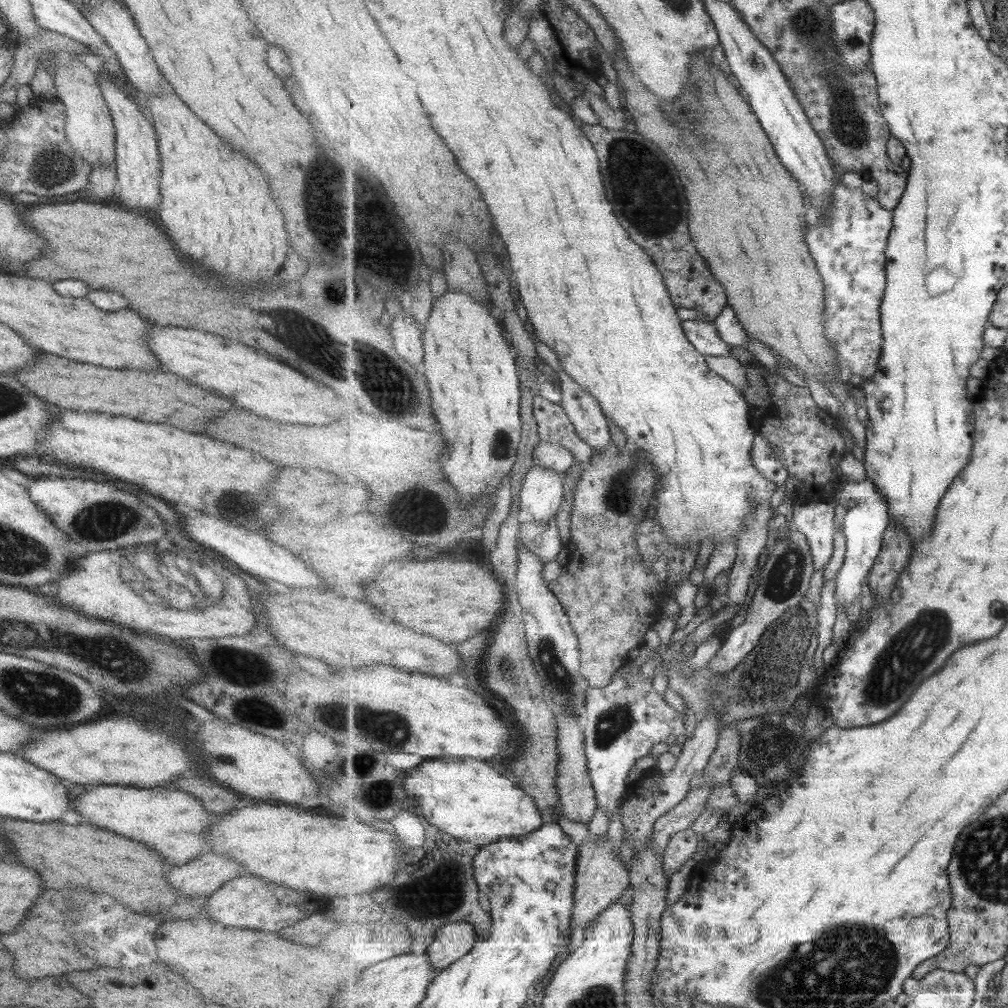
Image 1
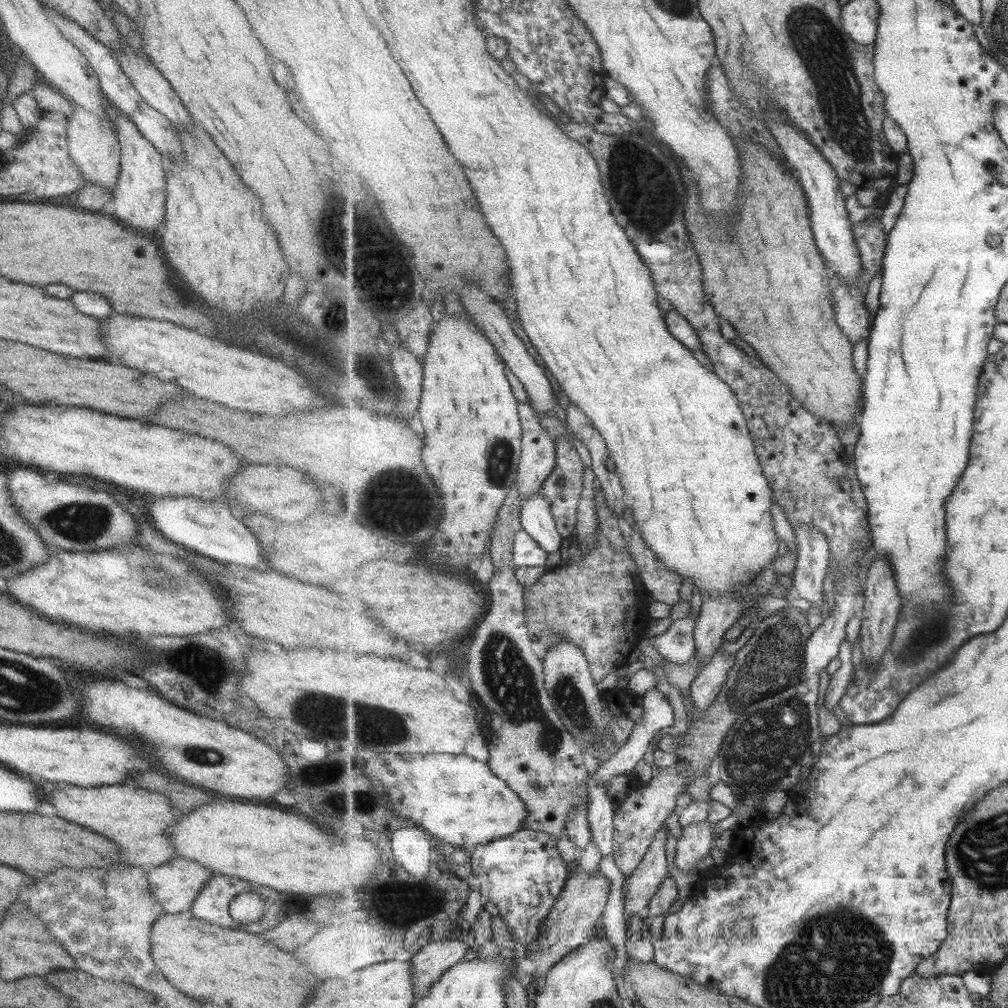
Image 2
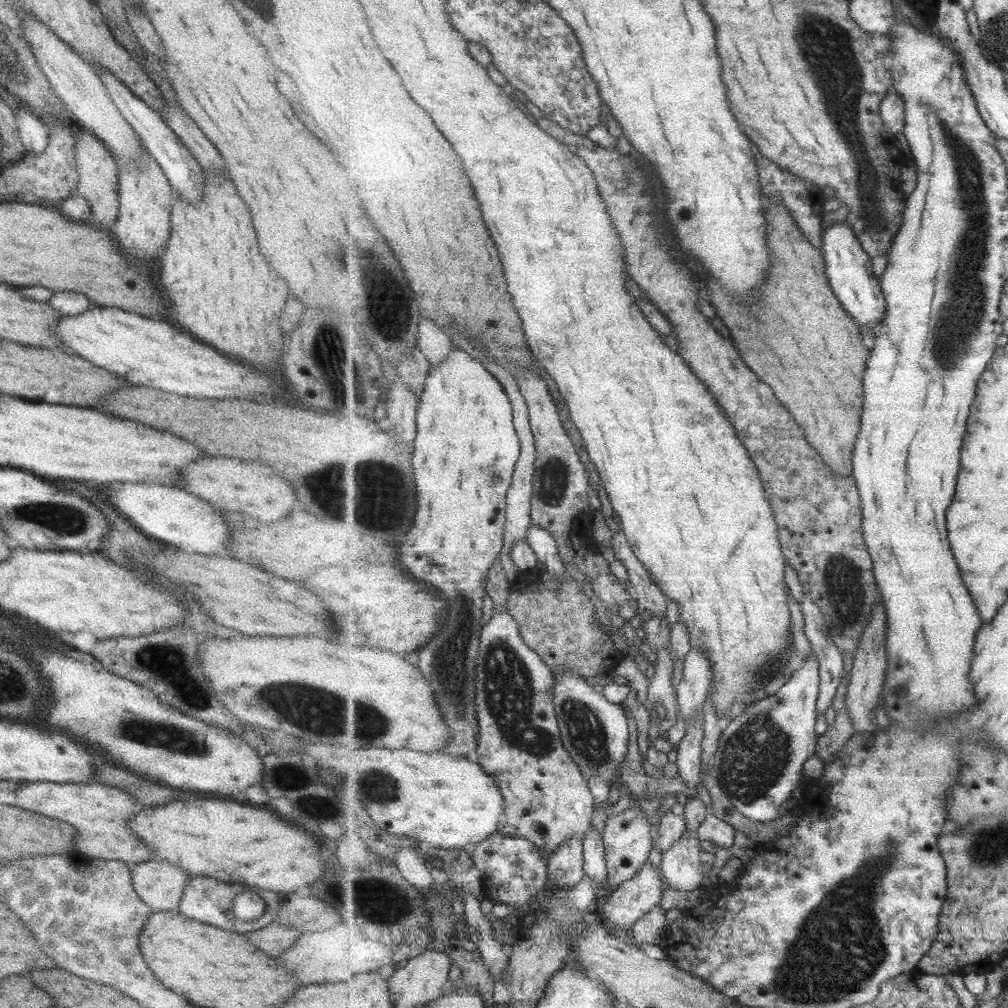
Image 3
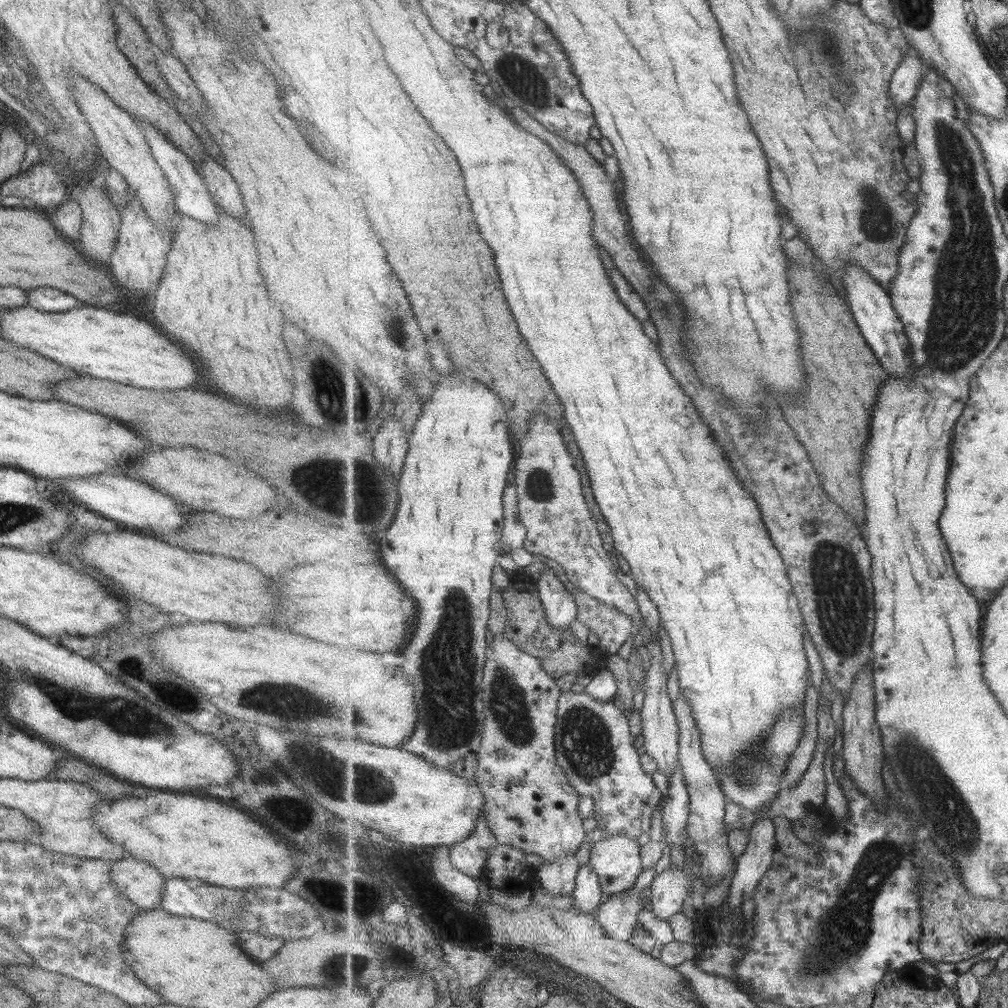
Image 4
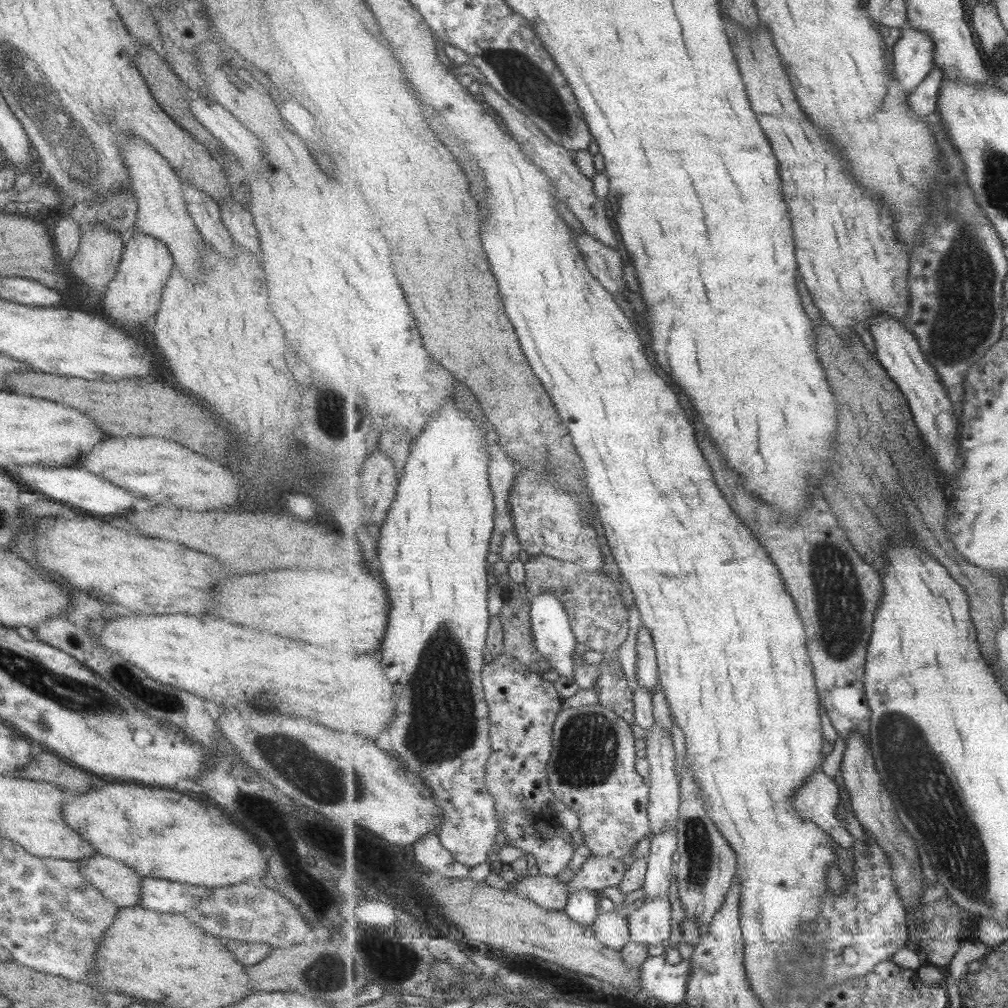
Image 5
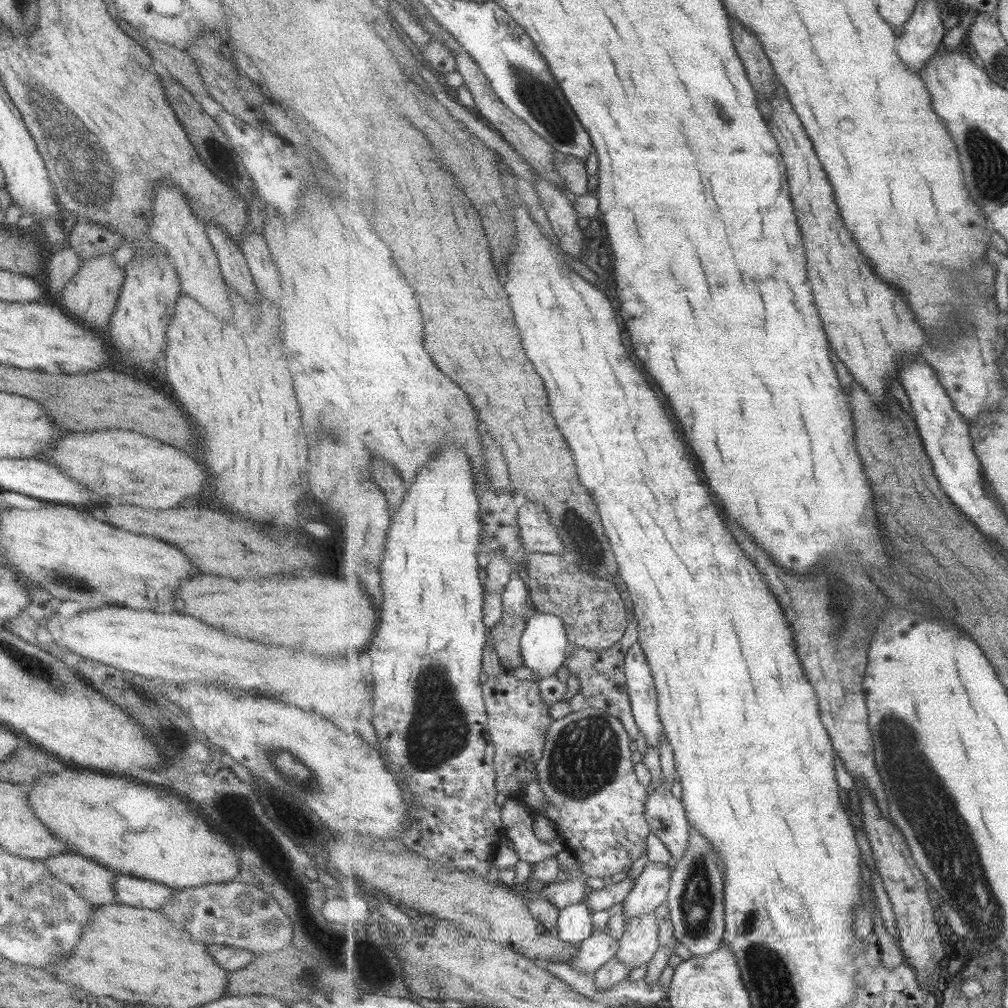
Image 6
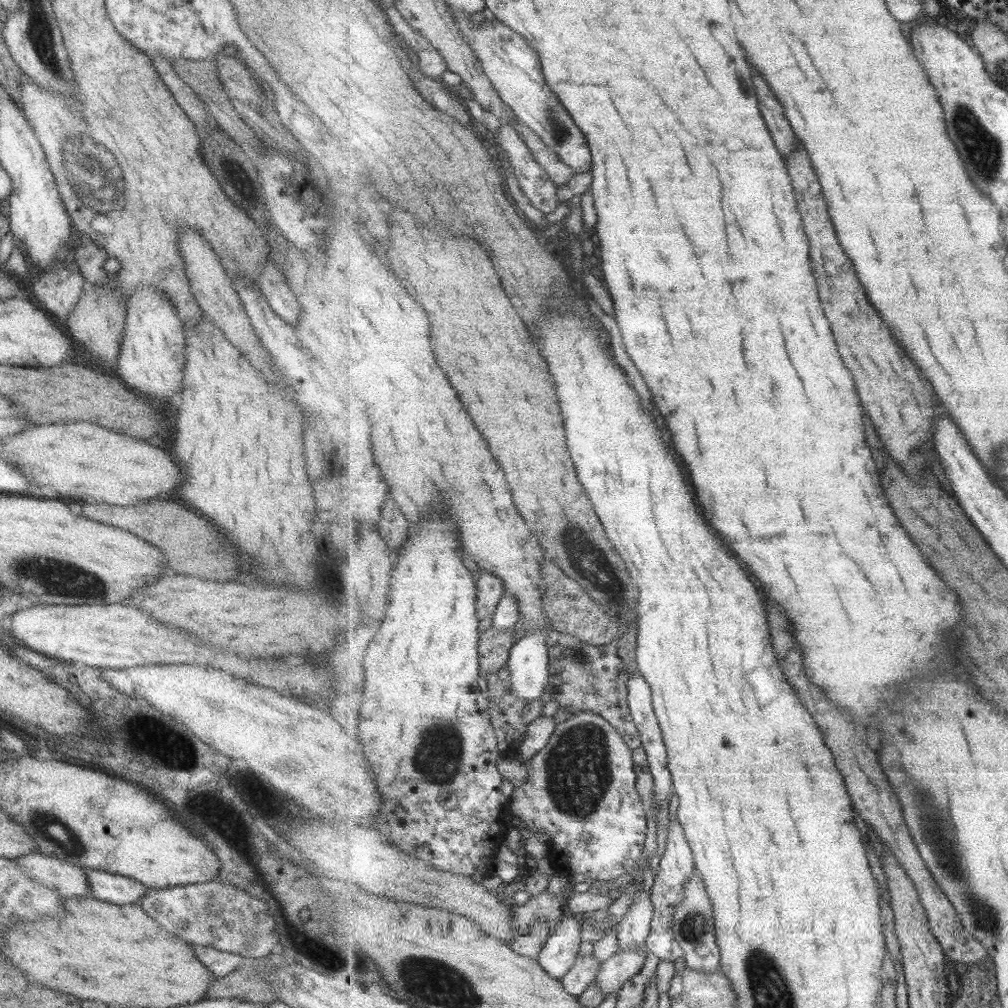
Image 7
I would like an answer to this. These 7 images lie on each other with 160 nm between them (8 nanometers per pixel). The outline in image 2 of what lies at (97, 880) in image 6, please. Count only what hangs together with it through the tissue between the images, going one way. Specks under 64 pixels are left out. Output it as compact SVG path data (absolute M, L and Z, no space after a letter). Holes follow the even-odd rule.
M173 857L169 862L147 872L148 890L161 905L163 913L188 911L198 890L213 875L195 862Z

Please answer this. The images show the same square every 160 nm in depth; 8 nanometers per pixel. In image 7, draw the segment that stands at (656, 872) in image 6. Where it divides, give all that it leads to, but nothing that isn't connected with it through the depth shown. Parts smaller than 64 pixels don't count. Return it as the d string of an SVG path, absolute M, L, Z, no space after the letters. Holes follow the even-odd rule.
M640 890L632 909L624 914L623 920L620 920L616 933L619 951L647 945L653 915L654 904L650 894Z

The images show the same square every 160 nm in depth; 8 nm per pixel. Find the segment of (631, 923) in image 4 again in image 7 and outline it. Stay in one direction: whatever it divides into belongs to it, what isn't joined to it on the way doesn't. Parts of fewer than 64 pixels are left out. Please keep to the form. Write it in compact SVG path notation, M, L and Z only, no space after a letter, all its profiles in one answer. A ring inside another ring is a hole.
M593 955L580 957L571 970L561 979L562 985L569 994L581 997L581 994L590 989L600 971L601 964Z

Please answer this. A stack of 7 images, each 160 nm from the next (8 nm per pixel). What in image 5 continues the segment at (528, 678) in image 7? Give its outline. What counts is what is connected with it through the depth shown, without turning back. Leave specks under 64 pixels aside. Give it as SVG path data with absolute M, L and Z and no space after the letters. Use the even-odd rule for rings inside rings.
M539 594L530 597L529 601L532 603L532 631L537 650L552 664L552 668L559 675L573 677L573 652L578 640L563 603L557 595L552 594Z

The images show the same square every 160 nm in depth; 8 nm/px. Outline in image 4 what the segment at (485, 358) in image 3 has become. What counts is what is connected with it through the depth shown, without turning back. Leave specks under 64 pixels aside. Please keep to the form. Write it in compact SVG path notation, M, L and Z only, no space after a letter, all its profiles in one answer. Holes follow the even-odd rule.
M513 480L504 492L504 537L502 546L510 551L523 548L527 538L527 527L521 522L517 500L517 487Z

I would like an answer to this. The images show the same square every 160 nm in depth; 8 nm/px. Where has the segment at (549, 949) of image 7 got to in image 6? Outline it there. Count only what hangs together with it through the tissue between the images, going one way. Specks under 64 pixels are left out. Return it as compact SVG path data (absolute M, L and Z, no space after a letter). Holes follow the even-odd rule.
M584 902L573 904L560 911L558 918L558 937L563 942L581 945L594 934L591 924L592 911Z

